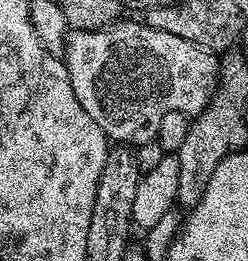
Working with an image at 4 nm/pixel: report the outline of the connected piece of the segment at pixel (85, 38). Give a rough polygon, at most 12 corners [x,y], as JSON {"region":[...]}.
{"region":[[125,18],[68,31],[73,94],[108,141],[198,116],[220,57]]}

